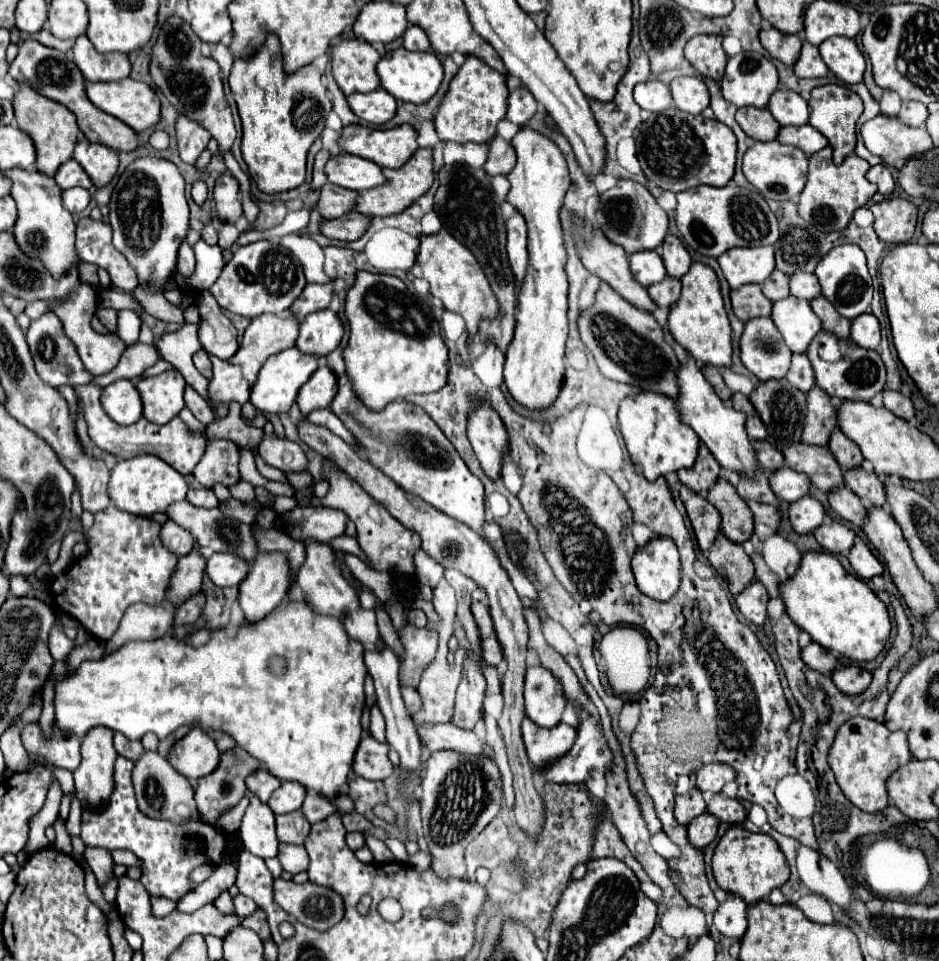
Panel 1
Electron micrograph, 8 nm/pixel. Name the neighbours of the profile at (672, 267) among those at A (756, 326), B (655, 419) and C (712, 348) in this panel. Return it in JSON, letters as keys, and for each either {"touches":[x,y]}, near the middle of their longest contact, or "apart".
{"A":"apart","B":"apart","C":{"touches":[686,271]}}

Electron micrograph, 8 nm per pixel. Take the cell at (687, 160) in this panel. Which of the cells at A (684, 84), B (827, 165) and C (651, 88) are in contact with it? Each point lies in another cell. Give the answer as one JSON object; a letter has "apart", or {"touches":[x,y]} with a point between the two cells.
{"A":{"touches":[690,112]},"B":"apart","C":{"touches":[660,112]}}

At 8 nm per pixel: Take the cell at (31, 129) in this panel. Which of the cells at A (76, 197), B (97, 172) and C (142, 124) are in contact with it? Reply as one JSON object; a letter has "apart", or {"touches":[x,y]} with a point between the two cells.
{"A":"apart","B":{"touches":[74,147]},"C":"apart"}

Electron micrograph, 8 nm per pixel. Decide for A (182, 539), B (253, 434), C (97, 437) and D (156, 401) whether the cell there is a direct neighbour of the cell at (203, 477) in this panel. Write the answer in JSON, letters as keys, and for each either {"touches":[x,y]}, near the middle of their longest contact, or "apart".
{"A":"apart","B":{"touches":[226,439]},"C":{"touches":[200,459]},"D":"apart"}

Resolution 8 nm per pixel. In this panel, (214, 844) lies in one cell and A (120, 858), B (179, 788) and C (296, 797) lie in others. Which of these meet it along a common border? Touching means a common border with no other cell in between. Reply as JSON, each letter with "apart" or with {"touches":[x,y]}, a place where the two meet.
{"A":{"touches":[132,852]},"B":{"touches":[146,814]},"C":"apart"}

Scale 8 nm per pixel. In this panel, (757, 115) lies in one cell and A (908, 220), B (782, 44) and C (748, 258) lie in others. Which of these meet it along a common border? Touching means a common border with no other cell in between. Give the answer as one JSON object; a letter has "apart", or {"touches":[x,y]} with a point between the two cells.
{"A":"apart","B":"apart","C":"apart"}

